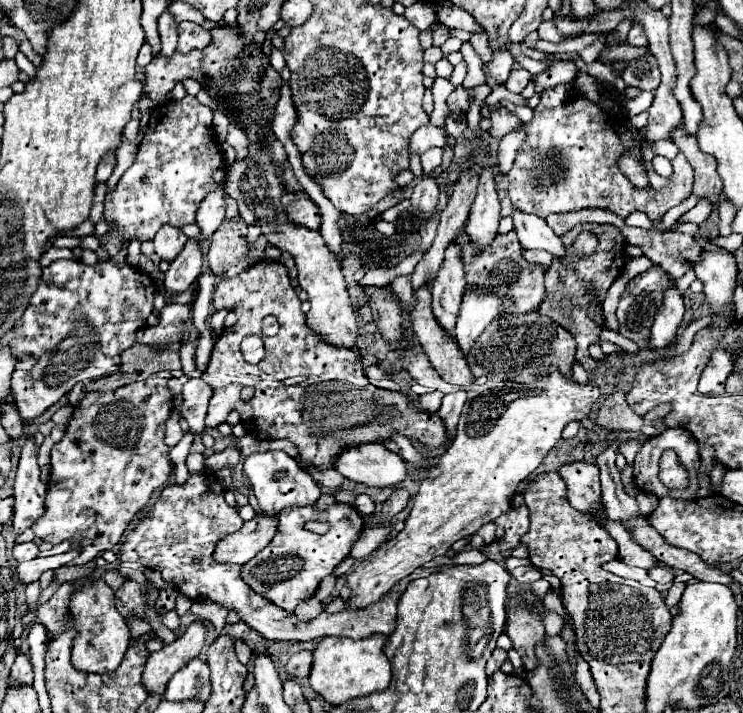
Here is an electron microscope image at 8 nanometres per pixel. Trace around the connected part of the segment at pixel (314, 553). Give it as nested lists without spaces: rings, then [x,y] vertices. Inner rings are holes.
[[[333,505],[327,511],[315,513],[313,507],[293,507],[279,515],[279,529],[273,541],[257,553],[251,561],[243,565],[243,579],[251,589],[267,597],[271,603],[285,611],[295,611],[301,601],[307,601],[315,595],[323,577],[331,575],[333,569],[349,557],[353,543],[359,539],[363,531],[363,517],[351,505]],[[307,521],[325,521],[329,523],[329,531],[319,535],[303,529]]]

